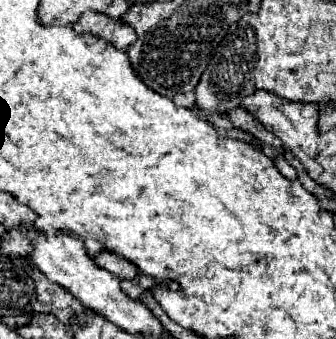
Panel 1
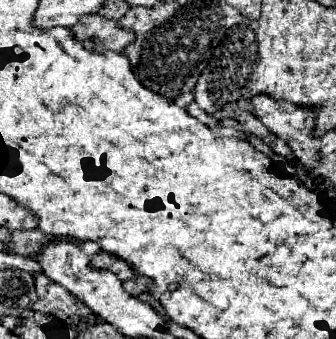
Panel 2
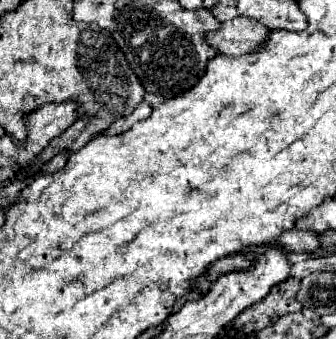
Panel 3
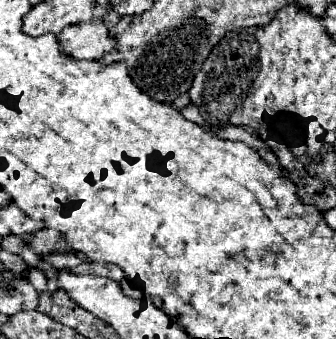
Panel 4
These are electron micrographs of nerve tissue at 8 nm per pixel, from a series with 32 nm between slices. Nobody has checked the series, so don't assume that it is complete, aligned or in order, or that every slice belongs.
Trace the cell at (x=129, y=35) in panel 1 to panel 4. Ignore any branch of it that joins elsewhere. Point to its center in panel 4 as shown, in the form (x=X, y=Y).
(x=89, y=40)

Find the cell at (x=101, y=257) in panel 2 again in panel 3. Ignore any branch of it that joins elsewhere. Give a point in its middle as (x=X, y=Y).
(x=239, y=263)

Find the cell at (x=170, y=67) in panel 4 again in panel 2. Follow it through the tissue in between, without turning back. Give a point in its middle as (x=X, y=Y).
(x=194, y=12)

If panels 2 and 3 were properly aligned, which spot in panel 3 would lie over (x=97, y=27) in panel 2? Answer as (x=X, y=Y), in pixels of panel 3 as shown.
(x=238, y=27)

